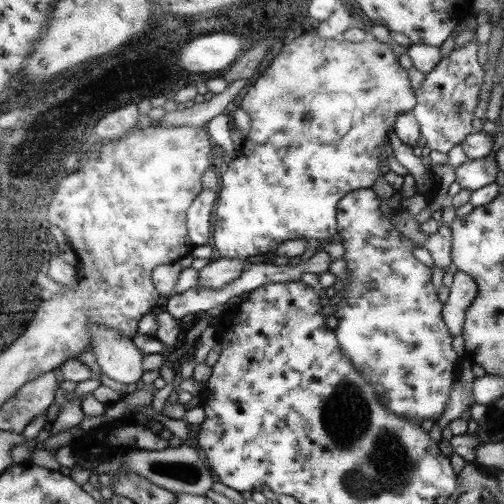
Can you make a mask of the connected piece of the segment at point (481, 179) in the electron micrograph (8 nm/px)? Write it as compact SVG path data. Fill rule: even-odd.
M489 156L477 160L466 160L454 168L454 181L461 189L473 191L494 182L498 171L494 158Z

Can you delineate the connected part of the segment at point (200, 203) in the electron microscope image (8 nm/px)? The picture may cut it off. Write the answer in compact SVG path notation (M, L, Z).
M218 187L201 189L186 210L187 238L194 246L207 244L211 236L211 210L218 197Z

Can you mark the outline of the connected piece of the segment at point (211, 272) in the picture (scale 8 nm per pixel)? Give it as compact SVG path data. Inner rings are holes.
M219 257L198 270L197 287L217 287L239 278L241 271L250 263L246 259Z

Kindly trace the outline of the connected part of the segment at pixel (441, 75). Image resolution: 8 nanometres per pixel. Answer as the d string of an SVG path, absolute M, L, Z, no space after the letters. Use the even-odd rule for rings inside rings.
M474 37L474 40L459 50L454 48L447 57L439 59L435 68L424 75L421 86L414 93L416 103L411 112L418 122L420 136L431 151L447 154L452 146L474 133L471 120L474 118L473 110L483 82L483 70L475 55L478 46Z

